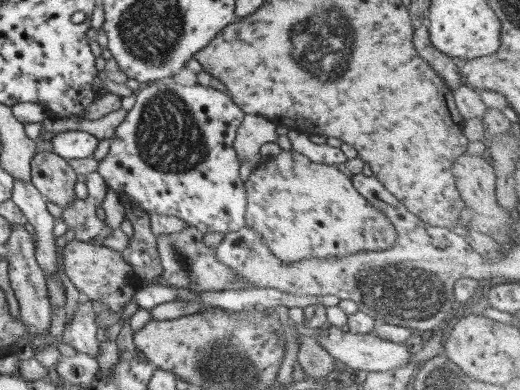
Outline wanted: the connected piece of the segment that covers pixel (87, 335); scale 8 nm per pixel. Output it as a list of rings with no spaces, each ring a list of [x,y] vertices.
[[[90,300],[78,301],[70,325],[62,331],[62,340],[77,352],[85,352],[96,358],[99,354],[99,342],[96,337],[100,330],[95,323],[93,310],[96,308]]]

